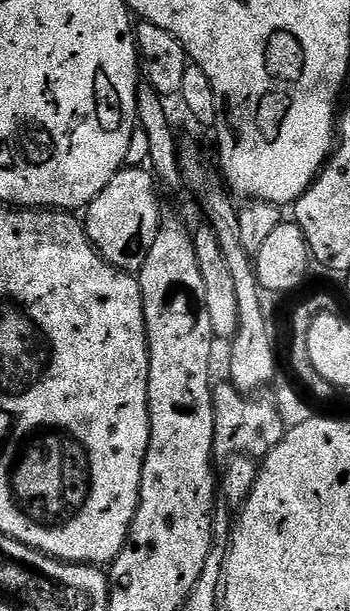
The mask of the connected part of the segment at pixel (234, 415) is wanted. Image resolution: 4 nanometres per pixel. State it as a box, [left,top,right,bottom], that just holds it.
[212,383,287,459]

